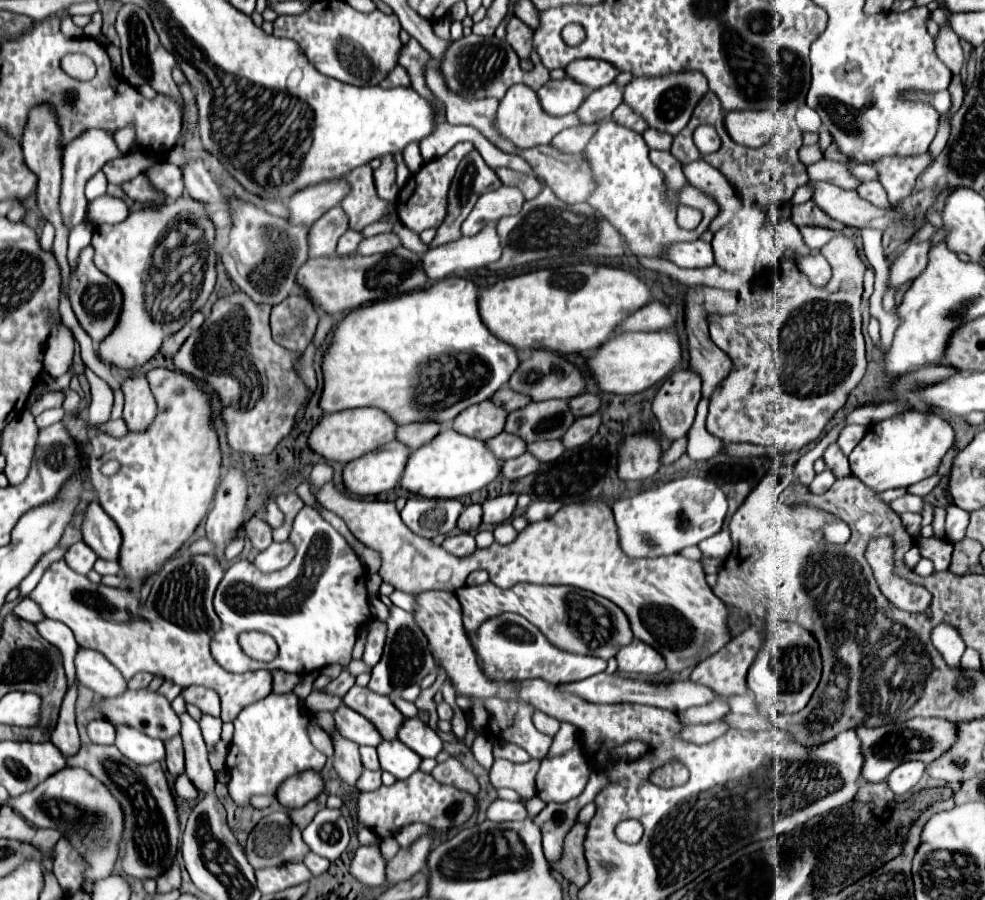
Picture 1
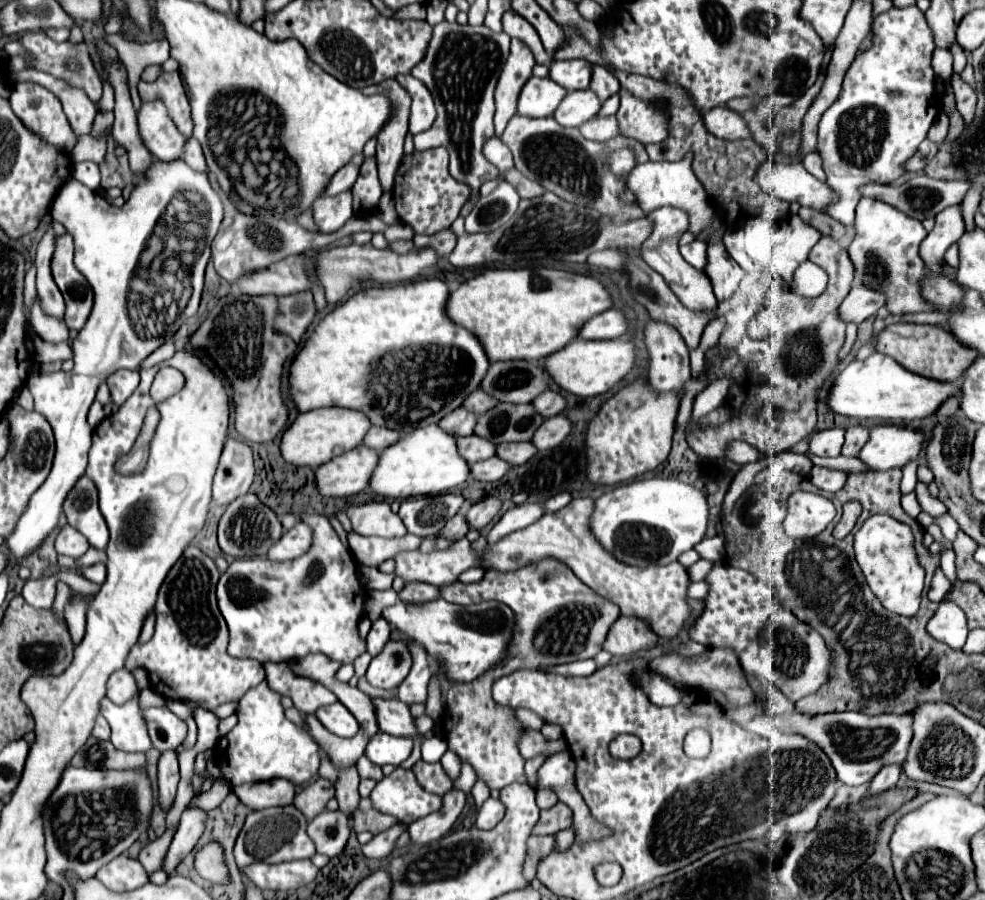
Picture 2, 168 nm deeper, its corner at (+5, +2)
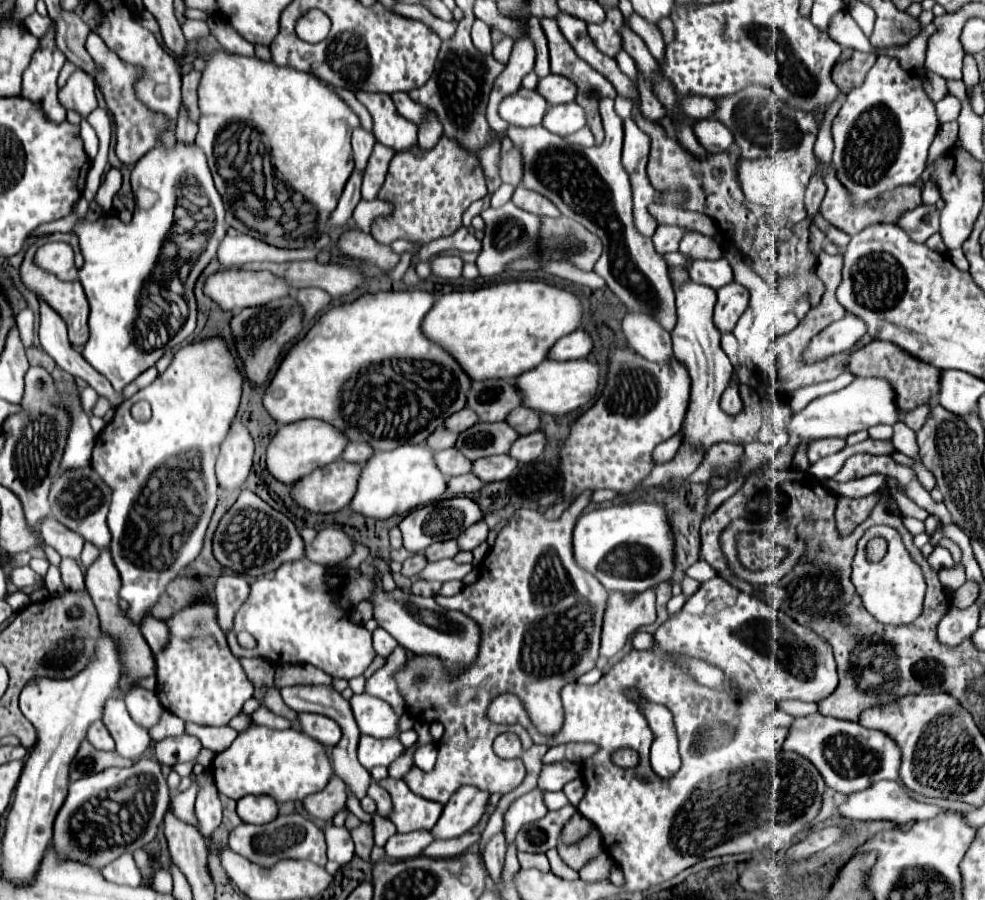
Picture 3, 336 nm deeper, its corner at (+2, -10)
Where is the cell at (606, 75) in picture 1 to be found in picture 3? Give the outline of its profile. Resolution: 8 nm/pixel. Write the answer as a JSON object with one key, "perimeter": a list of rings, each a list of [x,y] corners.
{"perimeter":[[[548,74],[546,78],[540,78],[538,88],[536,88],[542,96],[546,96],[548,104],[566,104],[566,102],[574,102],[578,88],[574,86],[574,82],[570,82],[564,76],[558,74]]]}

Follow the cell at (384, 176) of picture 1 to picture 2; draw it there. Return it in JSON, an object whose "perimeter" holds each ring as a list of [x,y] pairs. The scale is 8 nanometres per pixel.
{"perimeter":[[[395,78],[363,88],[361,92],[367,96],[383,94],[391,98],[391,102],[395,102],[395,114],[391,114],[391,122],[387,122],[387,126],[383,126],[383,130],[379,130],[377,134],[377,154],[375,154],[381,186],[385,192],[389,192],[393,188],[395,170],[403,158],[403,140],[407,136],[411,98]]]}

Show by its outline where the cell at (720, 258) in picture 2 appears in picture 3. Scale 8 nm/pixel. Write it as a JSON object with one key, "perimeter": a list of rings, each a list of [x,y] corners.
{"perimeter":[[[730,282],[718,290],[718,300],[714,308],[714,324],[720,332],[732,332],[740,314],[746,310],[750,294],[744,286]]]}

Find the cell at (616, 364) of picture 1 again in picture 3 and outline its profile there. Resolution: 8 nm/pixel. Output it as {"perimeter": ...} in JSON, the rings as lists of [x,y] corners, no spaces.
{"perimeter":[[[546,360],[542,366],[536,366],[534,370],[522,374],[522,378],[516,378],[522,386],[522,394],[526,394],[526,406],[532,410],[538,410],[542,414],[566,414],[574,412],[582,406],[586,406],[598,390],[600,384],[600,366],[592,360]]]}

